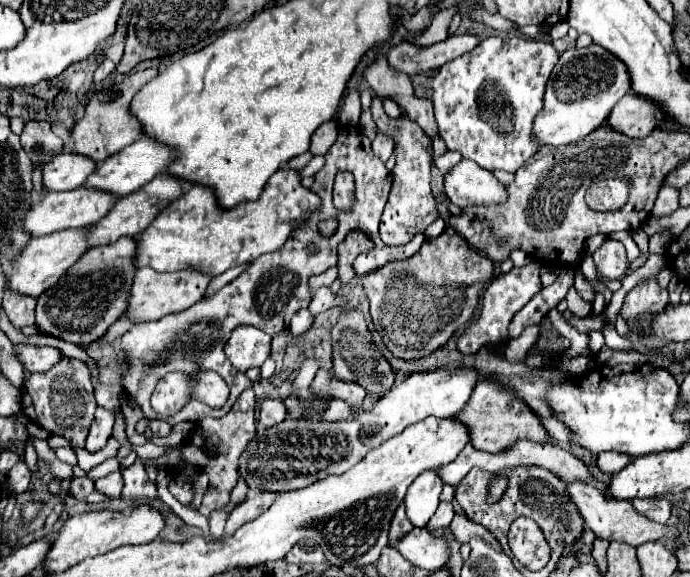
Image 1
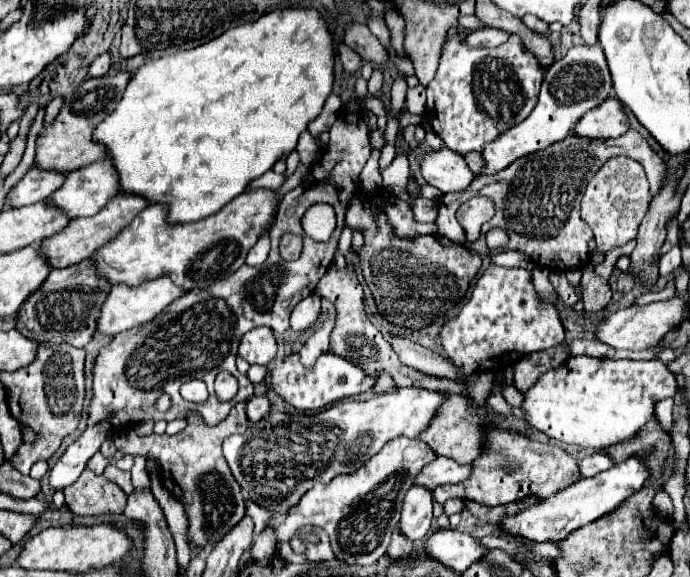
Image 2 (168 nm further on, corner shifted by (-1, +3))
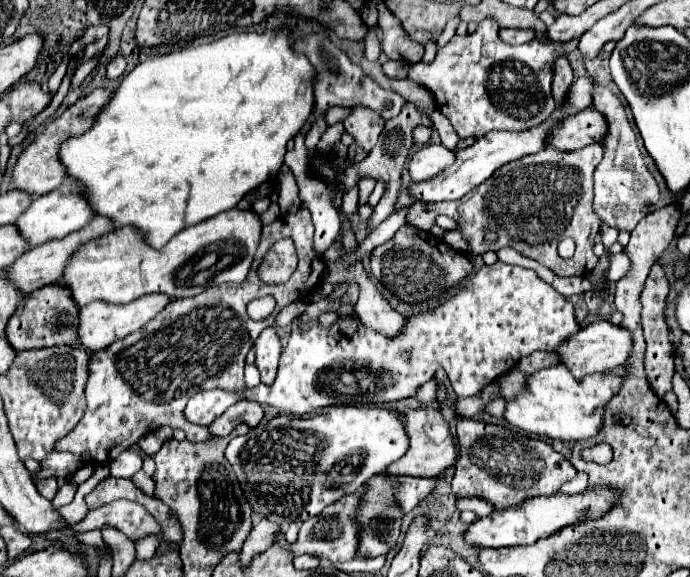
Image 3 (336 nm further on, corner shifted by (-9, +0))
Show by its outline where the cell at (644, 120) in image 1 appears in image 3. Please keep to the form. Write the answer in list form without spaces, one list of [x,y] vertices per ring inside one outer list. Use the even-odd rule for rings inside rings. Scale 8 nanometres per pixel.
[[[588,108],[578,116],[566,118],[562,126],[558,126],[552,132],[552,136],[548,138],[548,144],[564,152],[580,150],[588,144],[602,142],[606,136],[606,128],[608,128],[606,116],[602,116],[594,108]]]

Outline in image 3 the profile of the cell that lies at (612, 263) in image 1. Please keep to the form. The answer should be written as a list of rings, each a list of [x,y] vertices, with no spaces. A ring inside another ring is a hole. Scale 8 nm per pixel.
[[[596,88],[594,92],[594,108],[602,112],[608,120],[608,134],[604,138],[604,158],[598,164],[594,172],[594,212],[600,218],[600,222],[616,228],[616,230],[626,230],[632,232],[632,228],[650,212],[654,210],[660,190],[650,174],[650,170],[644,164],[644,158],[638,150],[636,134],[630,128],[624,106],[620,98],[616,98],[608,88]]]

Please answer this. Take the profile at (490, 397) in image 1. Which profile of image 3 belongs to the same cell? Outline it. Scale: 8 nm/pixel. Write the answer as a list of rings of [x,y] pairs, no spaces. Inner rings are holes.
[[[420,406],[416,410],[408,410],[404,416],[406,432],[410,436],[408,452],[386,470],[390,474],[404,474],[404,476],[438,476],[446,468],[458,462],[458,440],[454,440],[448,422],[444,420],[442,412],[432,406]]]

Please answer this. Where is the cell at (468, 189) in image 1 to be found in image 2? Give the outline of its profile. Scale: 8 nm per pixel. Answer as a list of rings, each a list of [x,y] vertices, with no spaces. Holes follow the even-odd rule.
[[[448,147],[428,151],[420,161],[420,173],[428,185],[434,185],[442,193],[462,191],[470,185],[470,179],[474,179],[464,157]]]

